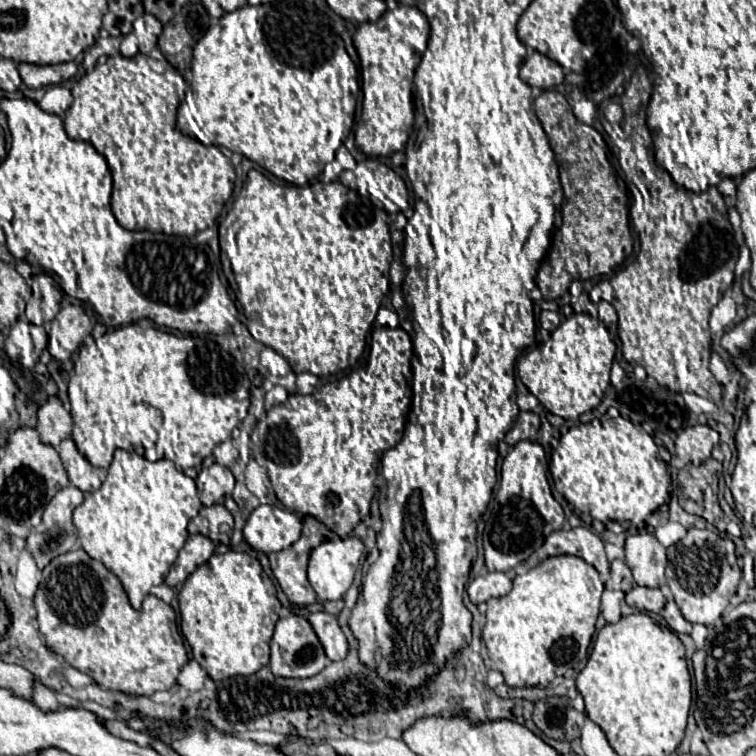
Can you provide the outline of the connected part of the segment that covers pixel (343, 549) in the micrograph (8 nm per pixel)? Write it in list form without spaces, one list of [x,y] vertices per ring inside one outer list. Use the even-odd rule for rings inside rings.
[[[357,537],[323,541],[309,555],[309,583],[321,601],[337,601],[353,583],[365,545]]]

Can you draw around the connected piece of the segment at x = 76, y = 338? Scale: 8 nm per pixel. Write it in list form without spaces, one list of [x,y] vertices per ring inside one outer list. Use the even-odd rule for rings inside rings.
[[[63,303],[59,315],[49,327],[49,353],[57,361],[67,361],[83,339],[91,333],[93,325],[81,305]]]

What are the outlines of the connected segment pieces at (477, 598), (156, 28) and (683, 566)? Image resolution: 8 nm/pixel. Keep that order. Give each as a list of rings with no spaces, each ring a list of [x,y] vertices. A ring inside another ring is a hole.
[[[491,571],[487,575],[481,575],[467,585],[467,595],[469,595],[471,603],[475,603],[475,605],[483,603],[491,597],[503,597],[509,591],[511,591],[511,579],[499,571]]]
[[[144,13],[133,23],[133,32],[139,37],[139,52],[148,55],[157,45],[157,38],[161,33],[161,23],[157,17]]]
[[[689,529],[681,543],[667,549],[667,583],[677,607],[689,623],[713,625],[737,591],[741,569],[737,565],[735,543],[721,539],[709,529]]]

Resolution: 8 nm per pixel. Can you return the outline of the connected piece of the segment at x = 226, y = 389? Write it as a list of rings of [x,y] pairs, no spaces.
[[[131,323],[79,349],[75,375],[69,381],[71,417],[75,421],[73,441],[81,455],[95,467],[107,469],[115,447],[129,449],[131,445],[141,445],[149,461],[171,459],[179,470],[199,467],[213,453],[215,445],[227,441],[233,429],[245,419],[249,387],[251,381],[247,377],[245,385],[243,367],[215,341],[207,345],[203,337],[177,337],[161,329],[141,329],[137,323]]]

